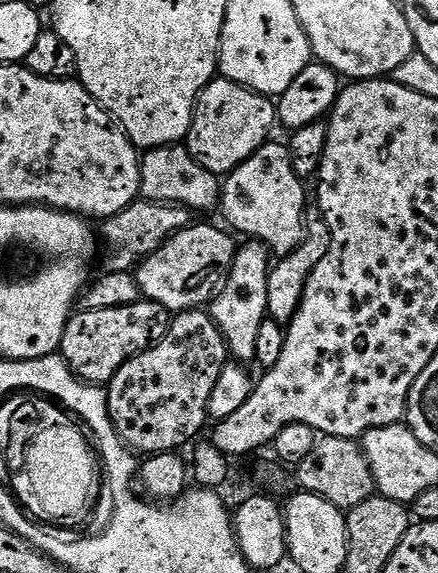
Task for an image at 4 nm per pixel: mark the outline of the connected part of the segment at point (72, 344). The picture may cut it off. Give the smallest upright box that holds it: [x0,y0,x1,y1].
[60,299,171,387]

